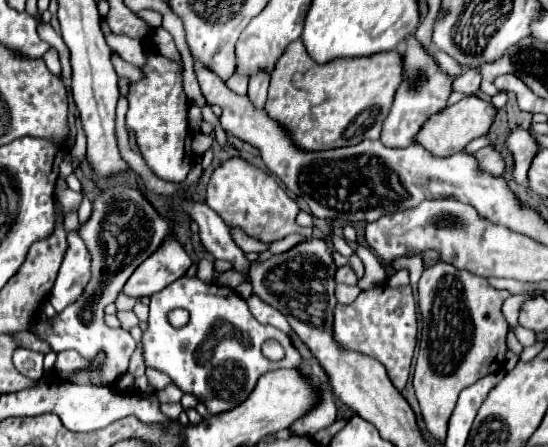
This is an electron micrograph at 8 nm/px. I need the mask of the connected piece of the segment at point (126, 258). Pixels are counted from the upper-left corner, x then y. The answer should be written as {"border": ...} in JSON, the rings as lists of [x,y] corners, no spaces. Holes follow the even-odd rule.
{"border":[[[110,180],[102,188],[100,196],[94,202],[88,224],[80,230],[80,236],[92,254],[92,280],[86,286],[84,294],[76,300],[76,304],[50,318],[48,324],[38,322],[36,330],[36,334],[46,340],[54,352],[72,348],[88,360],[88,366],[74,376],[74,384],[110,386],[120,374],[128,370],[128,360],[136,350],[136,340],[130,336],[130,332],[112,330],[104,324],[104,306],[116,300],[118,292],[122,290],[134,268],[138,268],[170,232],[170,220],[162,218],[136,188],[124,186],[114,180]],[[100,352],[104,352],[106,358],[102,364],[96,364],[96,356]]]}

